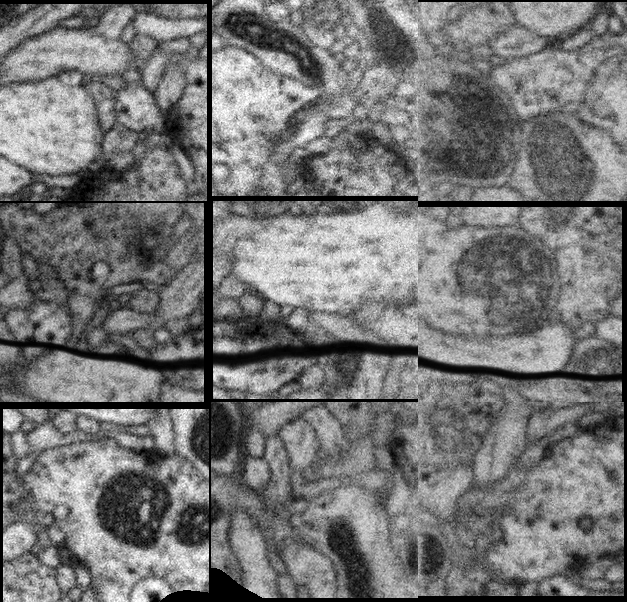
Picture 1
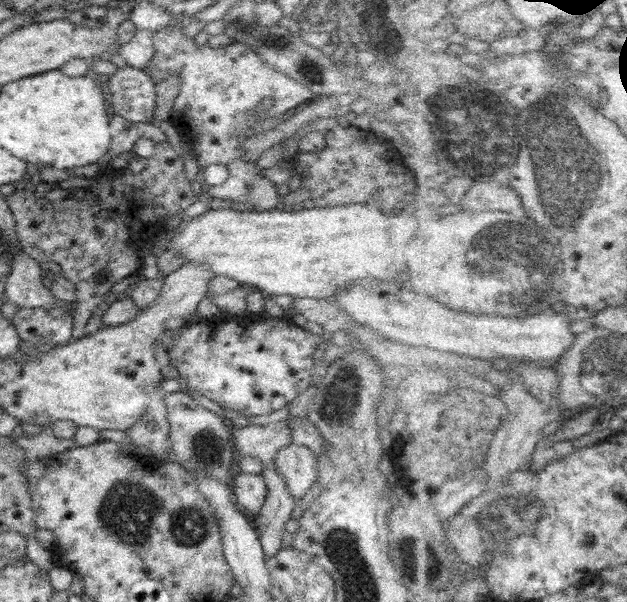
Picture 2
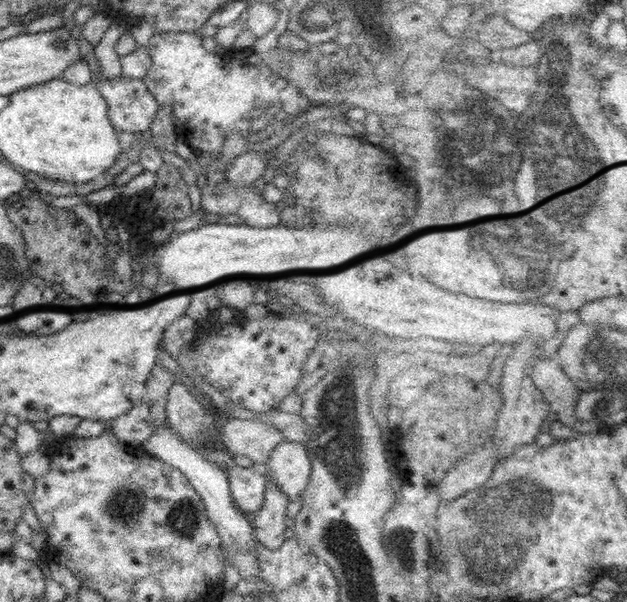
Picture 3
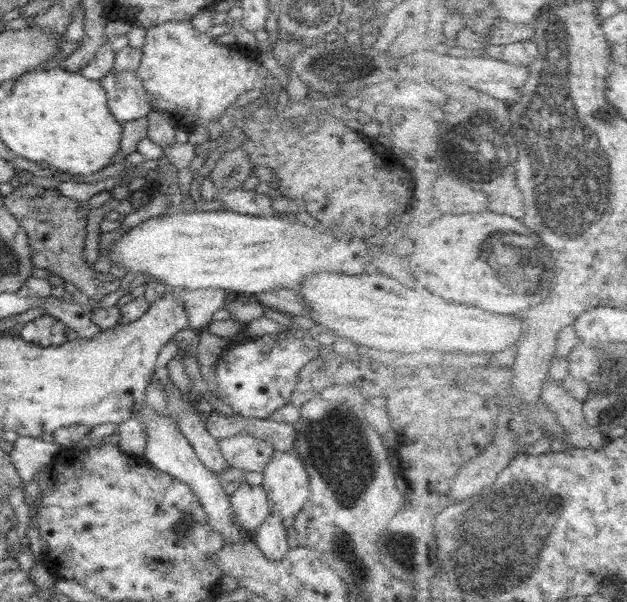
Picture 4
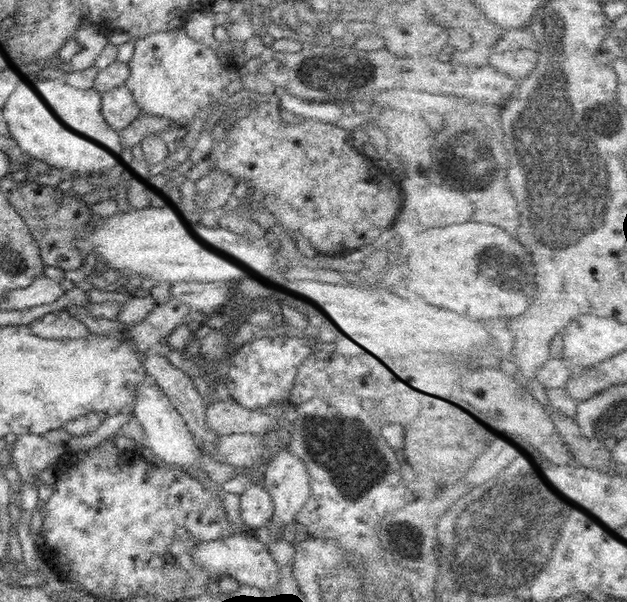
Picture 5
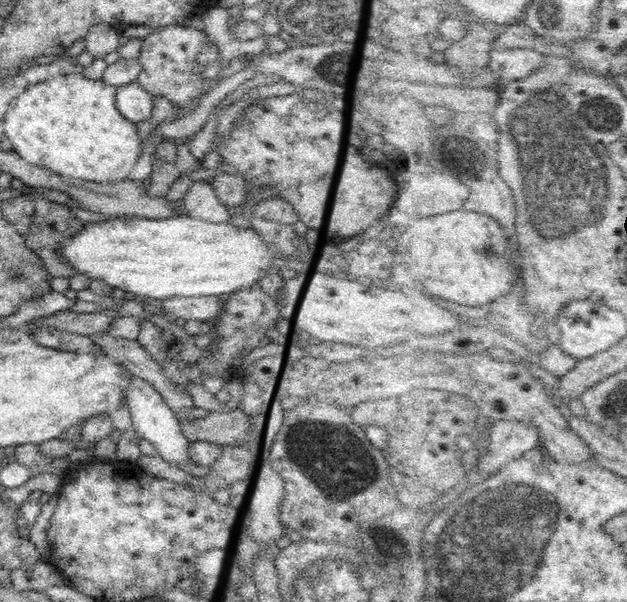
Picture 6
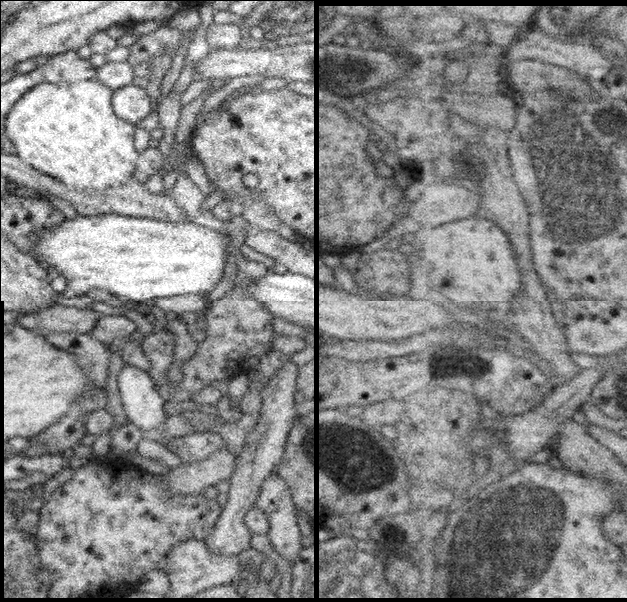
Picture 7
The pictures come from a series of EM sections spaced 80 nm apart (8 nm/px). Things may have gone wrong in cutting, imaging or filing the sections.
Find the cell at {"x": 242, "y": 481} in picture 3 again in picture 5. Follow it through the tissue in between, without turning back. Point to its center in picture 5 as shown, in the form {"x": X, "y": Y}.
{"x": 255, "y": 509}

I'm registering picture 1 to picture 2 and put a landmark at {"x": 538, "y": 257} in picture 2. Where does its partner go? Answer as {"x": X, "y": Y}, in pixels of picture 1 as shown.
{"x": 532, "y": 272}

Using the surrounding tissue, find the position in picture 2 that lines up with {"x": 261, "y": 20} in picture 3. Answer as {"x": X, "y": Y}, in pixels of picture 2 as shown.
{"x": 259, "y": 13}

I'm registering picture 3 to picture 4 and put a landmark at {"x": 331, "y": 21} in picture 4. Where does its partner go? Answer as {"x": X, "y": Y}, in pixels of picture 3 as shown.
{"x": 332, "y": 27}

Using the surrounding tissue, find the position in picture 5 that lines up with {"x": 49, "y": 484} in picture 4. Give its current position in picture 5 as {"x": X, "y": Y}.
{"x": 52, "y": 480}

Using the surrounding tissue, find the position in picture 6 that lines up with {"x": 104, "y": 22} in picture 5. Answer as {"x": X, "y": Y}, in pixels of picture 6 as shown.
{"x": 116, "y": 15}

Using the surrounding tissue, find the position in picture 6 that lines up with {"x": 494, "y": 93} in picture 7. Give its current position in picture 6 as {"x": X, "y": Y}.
{"x": 480, "y": 85}

